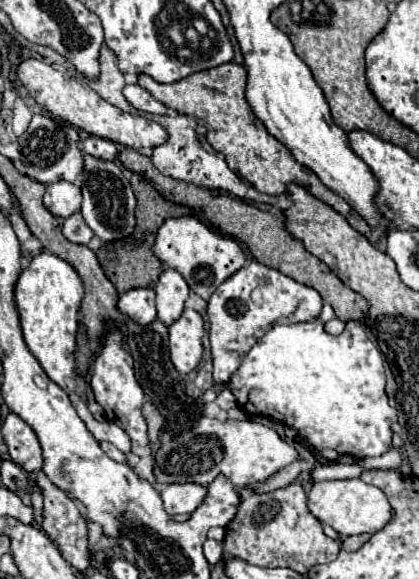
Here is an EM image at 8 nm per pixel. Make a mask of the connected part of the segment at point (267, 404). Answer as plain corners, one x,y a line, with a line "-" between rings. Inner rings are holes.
319,318
287,326
275,324
247,352
241,366
231,374
227,388
243,412
249,416
267,416
295,428
301,438
317,450
333,448
339,454
365,458
381,456
391,448
391,422
393,418
397,420
397,410
387,404
383,356
359,320
349,320
345,330
337,336
327,334

